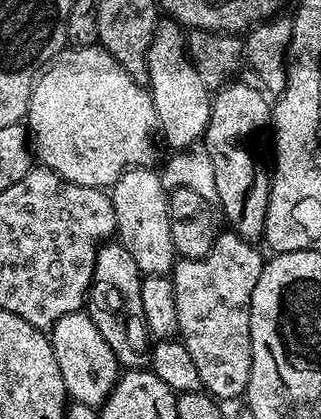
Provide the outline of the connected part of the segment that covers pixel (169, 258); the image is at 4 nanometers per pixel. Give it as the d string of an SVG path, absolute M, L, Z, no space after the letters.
M130 167L111 188L117 222L116 238L135 257L142 276L169 275L175 262L169 224L169 200L160 174L147 167Z

